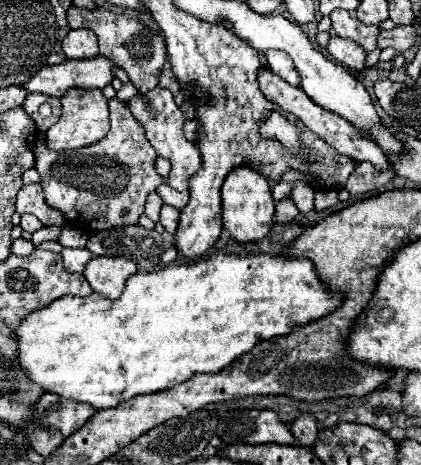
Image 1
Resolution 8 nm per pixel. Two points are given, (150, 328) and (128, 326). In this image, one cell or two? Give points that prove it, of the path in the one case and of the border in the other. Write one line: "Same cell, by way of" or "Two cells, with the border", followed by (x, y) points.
Same cell, by way of (139, 330)

